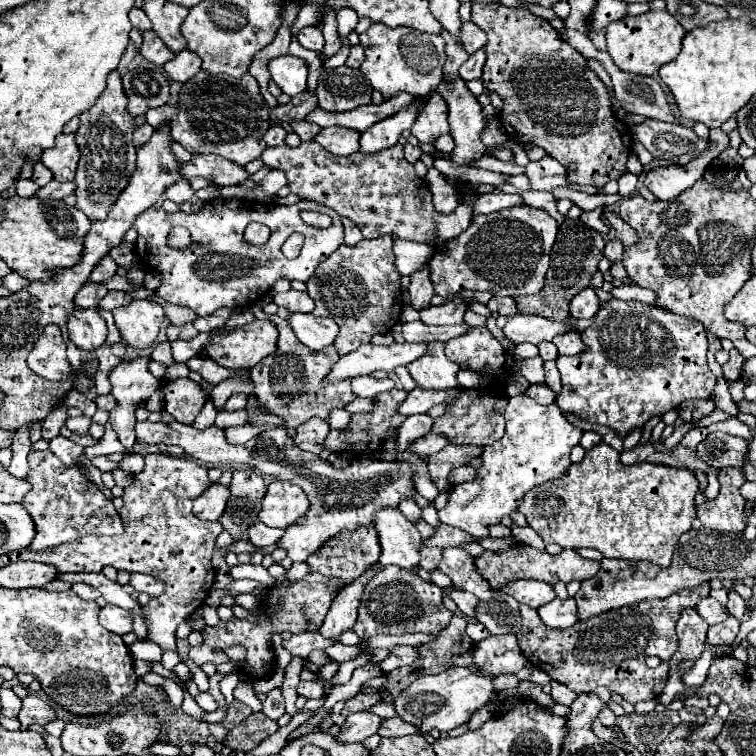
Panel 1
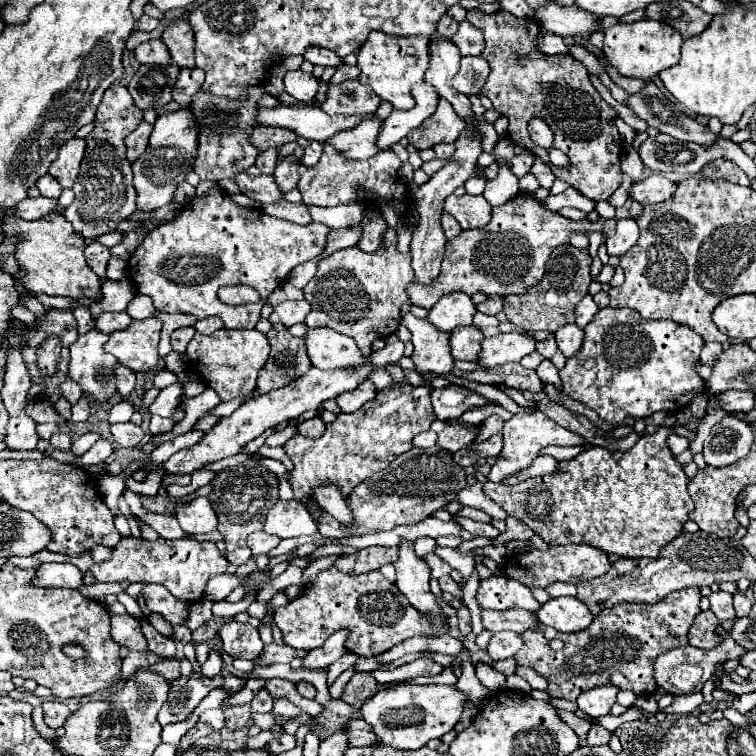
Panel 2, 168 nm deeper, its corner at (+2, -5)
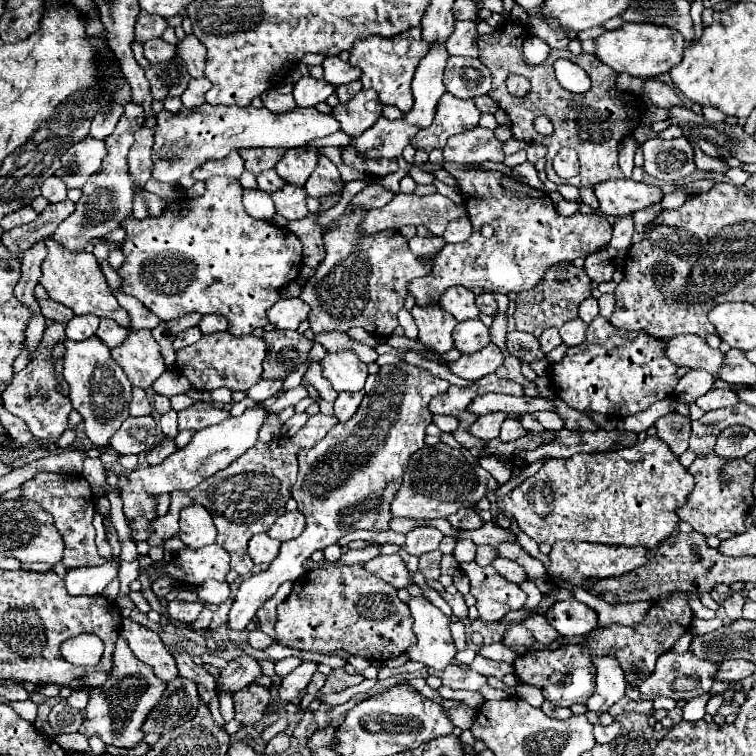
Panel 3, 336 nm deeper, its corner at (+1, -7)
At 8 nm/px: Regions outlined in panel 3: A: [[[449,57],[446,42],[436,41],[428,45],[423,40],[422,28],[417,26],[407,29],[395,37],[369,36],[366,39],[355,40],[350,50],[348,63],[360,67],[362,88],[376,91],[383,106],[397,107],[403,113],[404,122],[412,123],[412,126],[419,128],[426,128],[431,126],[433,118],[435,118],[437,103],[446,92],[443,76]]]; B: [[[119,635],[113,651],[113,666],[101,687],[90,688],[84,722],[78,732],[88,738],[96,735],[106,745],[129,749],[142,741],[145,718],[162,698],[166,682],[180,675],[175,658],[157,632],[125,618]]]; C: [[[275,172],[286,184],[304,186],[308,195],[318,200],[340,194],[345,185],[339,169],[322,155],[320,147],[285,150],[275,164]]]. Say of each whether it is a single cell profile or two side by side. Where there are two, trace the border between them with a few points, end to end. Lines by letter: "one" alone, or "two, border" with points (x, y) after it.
A: two, border (430, 45), (414, 70), (411, 79), (413, 104), (403, 114)
B: two, border (120, 636), (125, 639), (127, 646), (134, 656), (145, 662), (154, 674), (165, 682)
C: two, border (321, 153), (313, 169), (304, 185)

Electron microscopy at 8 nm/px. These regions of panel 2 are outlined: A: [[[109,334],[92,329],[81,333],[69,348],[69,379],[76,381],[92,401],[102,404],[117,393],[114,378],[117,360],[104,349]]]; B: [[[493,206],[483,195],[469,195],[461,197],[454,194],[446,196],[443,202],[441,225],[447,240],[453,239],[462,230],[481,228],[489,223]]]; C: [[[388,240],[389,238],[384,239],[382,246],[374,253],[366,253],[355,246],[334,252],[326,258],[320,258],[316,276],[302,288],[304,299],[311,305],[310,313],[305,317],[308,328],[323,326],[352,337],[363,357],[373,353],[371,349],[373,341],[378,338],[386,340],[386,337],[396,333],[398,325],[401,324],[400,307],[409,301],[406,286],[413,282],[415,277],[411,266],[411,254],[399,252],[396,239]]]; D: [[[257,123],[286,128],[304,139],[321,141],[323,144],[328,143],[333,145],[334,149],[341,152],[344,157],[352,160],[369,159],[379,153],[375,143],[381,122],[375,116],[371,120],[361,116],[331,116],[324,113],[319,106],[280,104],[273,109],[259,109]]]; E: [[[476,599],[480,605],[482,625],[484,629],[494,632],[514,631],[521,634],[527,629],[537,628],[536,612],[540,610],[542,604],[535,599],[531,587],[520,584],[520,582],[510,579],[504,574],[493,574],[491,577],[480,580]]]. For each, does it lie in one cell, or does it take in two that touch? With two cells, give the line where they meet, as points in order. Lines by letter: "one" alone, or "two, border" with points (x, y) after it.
A: one
B: two, border (443, 212), (451, 215), (462, 229)
C: one
D: two, border (365, 120), (362, 120), (352, 128), (339, 130), (324, 142)
E: two, border (482, 609), (504, 610), (506, 608), (519, 607), (534, 614)

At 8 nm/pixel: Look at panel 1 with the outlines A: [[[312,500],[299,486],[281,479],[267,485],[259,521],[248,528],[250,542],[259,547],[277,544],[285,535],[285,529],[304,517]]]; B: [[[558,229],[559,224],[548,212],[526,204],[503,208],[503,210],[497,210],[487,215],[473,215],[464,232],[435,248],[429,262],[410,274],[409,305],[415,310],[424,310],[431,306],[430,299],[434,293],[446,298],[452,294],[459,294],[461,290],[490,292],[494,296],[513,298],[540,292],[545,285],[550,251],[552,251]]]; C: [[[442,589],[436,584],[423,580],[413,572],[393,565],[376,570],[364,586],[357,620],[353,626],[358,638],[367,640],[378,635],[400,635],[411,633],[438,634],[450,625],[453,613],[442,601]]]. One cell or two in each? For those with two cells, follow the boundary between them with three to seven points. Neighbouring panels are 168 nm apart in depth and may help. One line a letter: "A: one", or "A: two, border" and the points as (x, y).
A: two, border (258, 521), (262, 521), (271, 527), (284, 529)
B: two, border (428, 263), (430, 280), (435, 292)
C: one

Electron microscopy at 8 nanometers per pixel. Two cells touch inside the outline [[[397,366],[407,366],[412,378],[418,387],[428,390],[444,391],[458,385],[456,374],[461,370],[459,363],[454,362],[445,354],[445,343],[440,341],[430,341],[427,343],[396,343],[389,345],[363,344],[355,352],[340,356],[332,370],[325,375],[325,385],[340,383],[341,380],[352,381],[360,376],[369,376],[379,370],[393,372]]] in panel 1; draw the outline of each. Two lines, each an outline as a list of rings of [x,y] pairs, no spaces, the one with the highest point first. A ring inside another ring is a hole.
[[[427,342],[426,353],[407,365],[418,387],[444,391],[458,385],[456,374],[461,370],[459,363],[445,354],[445,343]]]
[[[371,343],[363,344],[360,348],[357,348],[355,352],[340,356],[336,364],[332,366],[332,370],[325,375],[325,385],[332,383],[340,383],[341,380],[349,379],[352,381],[360,376],[369,376],[379,370],[386,372],[393,372],[397,366],[407,366],[416,358],[426,353],[427,343],[396,343],[389,345],[374,345]]]

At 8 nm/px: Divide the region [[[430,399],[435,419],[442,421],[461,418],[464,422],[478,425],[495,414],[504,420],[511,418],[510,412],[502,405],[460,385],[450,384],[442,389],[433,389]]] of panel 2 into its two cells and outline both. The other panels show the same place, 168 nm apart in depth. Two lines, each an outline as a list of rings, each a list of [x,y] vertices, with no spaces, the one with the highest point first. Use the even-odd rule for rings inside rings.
[[[454,384],[442,389],[433,389],[430,399],[435,419],[442,421],[459,419],[468,409],[491,403],[476,391]]]
[[[491,402],[483,406],[478,406],[477,408],[468,409],[463,413],[461,420],[468,423],[473,423],[473,425],[482,424],[491,415],[499,415],[502,419],[507,420],[511,418],[510,412],[508,412],[502,405],[498,403]]]

